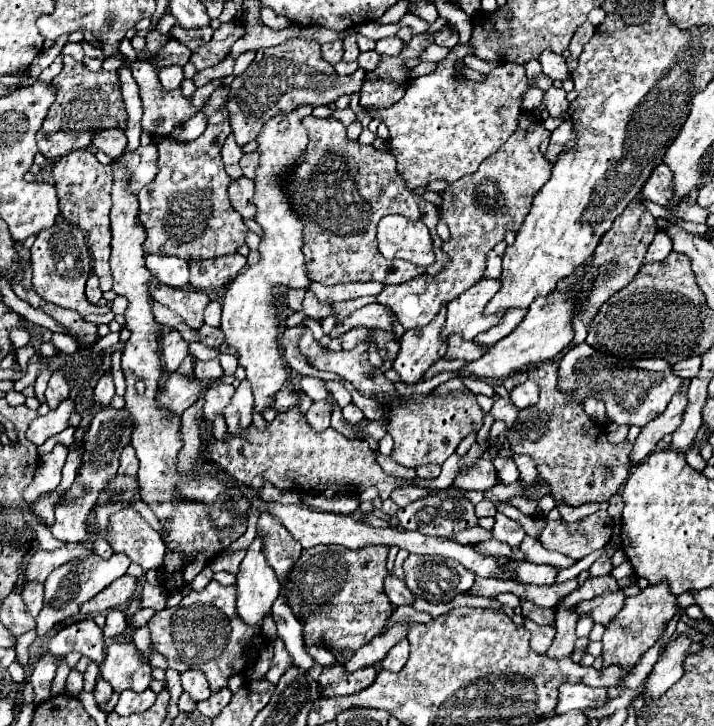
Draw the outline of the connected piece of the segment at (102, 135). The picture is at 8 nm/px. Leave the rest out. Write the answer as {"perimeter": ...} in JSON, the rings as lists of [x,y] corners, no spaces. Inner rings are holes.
{"perimeter":[[[110,129],[110,131],[100,131],[98,135],[94,135],[94,143],[96,149],[104,151],[108,157],[116,159],[118,155],[122,155],[122,151],[126,149],[126,135],[118,129]]]}

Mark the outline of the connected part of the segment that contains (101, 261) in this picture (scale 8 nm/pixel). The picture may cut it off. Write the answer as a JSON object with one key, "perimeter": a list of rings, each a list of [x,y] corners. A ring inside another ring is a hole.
{"perimeter":[[[72,151],[64,155],[54,167],[54,185],[60,199],[60,215],[66,223],[78,225],[90,247],[94,259],[94,271],[100,279],[100,289],[112,289],[112,271],[108,265],[110,259],[110,191],[112,191],[112,165],[100,165],[92,151]]]}

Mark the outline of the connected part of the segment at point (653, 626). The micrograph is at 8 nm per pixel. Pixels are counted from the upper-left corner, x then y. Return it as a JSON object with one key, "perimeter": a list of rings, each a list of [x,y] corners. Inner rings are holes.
{"perimeter":[[[662,581],[658,585],[648,585],[644,589],[640,589],[638,595],[628,597],[622,611],[616,615],[616,619],[606,627],[606,633],[602,637],[602,659],[604,659],[604,667],[610,665],[618,665],[618,667],[634,667],[640,657],[654,647],[654,643],[662,637],[668,621],[680,613],[680,605],[676,603],[676,597],[670,593],[668,583]]]}

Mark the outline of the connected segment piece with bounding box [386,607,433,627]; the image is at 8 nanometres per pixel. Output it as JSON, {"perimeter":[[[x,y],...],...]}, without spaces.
{"perimeter":[[[398,607],[398,609],[394,609],[394,613],[390,615],[390,621],[386,621],[386,627],[390,627],[390,623],[402,621],[426,624],[432,621],[432,619],[431,615],[426,612],[416,611],[414,607]]]}

